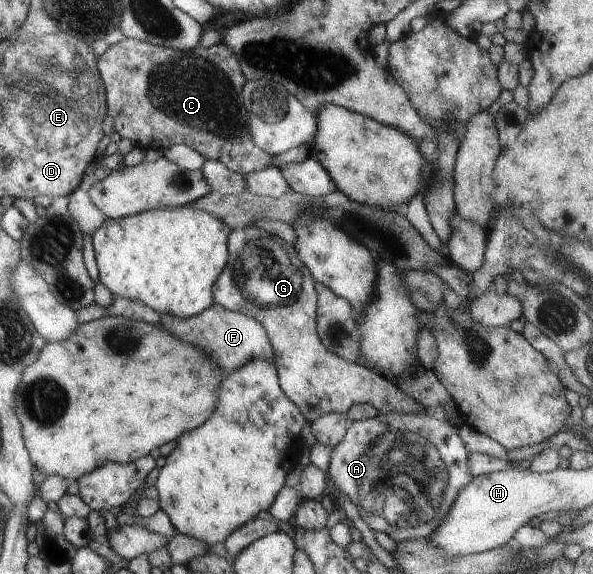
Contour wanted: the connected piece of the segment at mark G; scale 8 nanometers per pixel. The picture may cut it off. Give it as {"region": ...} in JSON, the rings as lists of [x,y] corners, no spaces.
{"region":[[[253,227],[235,228],[227,240],[229,259],[227,265],[213,284],[213,304],[223,305],[225,309],[242,313],[257,320],[268,331],[273,346],[274,365],[276,366],[279,383],[285,395],[299,407],[299,411],[312,422],[329,412],[347,413],[349,408],[357,404],[373,405],[380,413],[426,413],[425,407],[415,401],[411,395],[401,389],[387,377],[382,377],[371,368],[359,363],[351,363],[333,355],[319,341],[317,333],[316,309],[318,295],[315,289],[313,274],[299,259],[297,250],[289,243],[263,229]]]}

